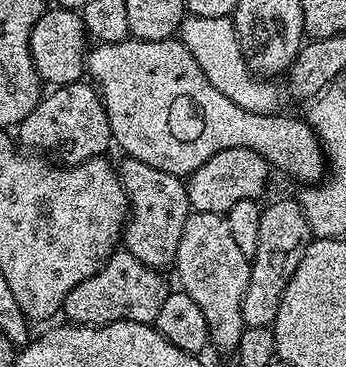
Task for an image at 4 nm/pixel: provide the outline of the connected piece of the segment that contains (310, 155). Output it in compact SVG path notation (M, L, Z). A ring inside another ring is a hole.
M128 39L126 41L118 41L117 43L109 43L108 45L99 43L88 52L85 73L93 82L98 94L103 98L103 106L107 112L109 119L109 127L111 128L111 140L117 146L120 145L126 156L137 159L141 163L149 163L149 167L157 167L157 171L169 171L169 175L177 175L186 178L193 171L197 171L197 167L201 167L201 163L205 163L205 159L213 159L213 155L217 155L217 151L229 151L233 147L245 147L252 149L261 154L267 161L268 166L280 169L283 173L288 173L295 181L303 181L304 186L316 184L323 180L325 176L325 158L323 155L323 145L319 141L319 137L315 134L315 129L307 122L306 119L297 117L279 117L275 113L254 113L245 107L241 107L237 103L233 103L233 99L229 99L225 95L221 95L221 91L217 91L217 87L213 87L213 83L209 83L209 79L205 75L205 71L201 71L201 67L197 63L197 59L193 59L190 51L183 46L182 41L178 39L168 39L166 41L136 41Z

